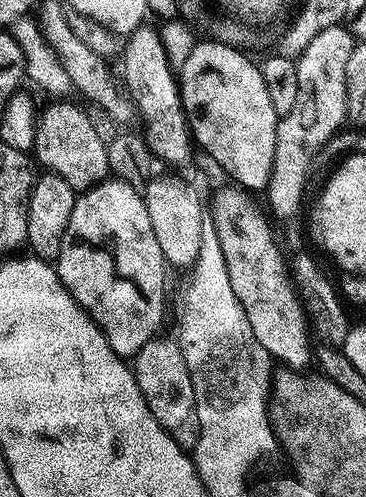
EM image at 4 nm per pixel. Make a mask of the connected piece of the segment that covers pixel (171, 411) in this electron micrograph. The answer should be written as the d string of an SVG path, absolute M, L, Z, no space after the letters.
M155 337L152 341L148 341L148 345L144 345L144 349L140 349L140 353L136 353L132 357L132 370L136 377L136 385L140 385L140 393L148 405L152 417L156 417L156 421L164 429L164 433L168 433L168 437L172 437L172 441L176 441L176 445L180 445L180 449L190 453L193 452L196 441L200 441L200 420L197 417L192 377L189 376L188 364L179 344L173 338L172 340L162 338Z

